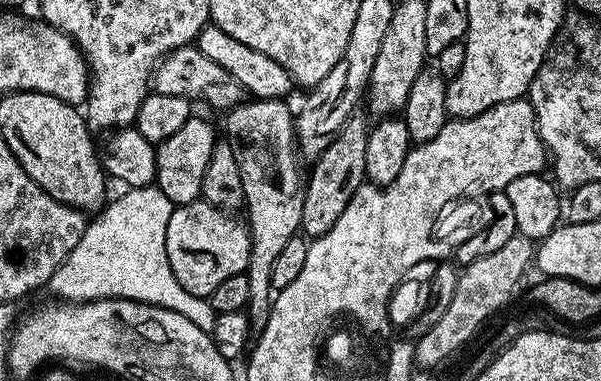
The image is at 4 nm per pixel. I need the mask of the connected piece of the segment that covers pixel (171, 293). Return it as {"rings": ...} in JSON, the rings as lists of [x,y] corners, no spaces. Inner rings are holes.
{"rings":[[[157,184],[139,189],[127,188],[118,198],[107,200],[102,206],[98,217],[87,224],[84,235],[76,247],[60,263],[60,267],[50,276],[48,289],[55,293],[55,298],[66,303],[77,303],[80,301],[98,301],[100,299],[128,299],[148,303],[156,307],[164,307],[168,311],[176,311],[176,315],[184,315],[184,319],[192,319],[196,327],[207,331],[213,330],[214,318],[216,316],[209,300],[205,297],[188,295],[176,275],[172,275],[172,267],[168,263],[168,251],[166,250],[166,232],[168,231],[168,219],[175,209],[168,195],[158,189]]]}

